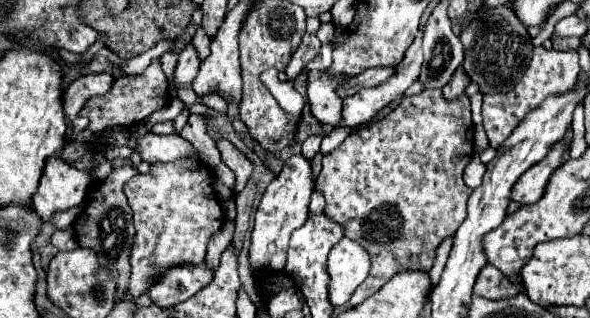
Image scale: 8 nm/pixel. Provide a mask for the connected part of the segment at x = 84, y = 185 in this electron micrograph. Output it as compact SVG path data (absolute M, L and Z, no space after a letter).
M50 157L46 161L38 191L32 195L32 209L36 209L44 221L50 221L52 213L80 205L86 199L90 183L90 173L80 171L58 157Z

